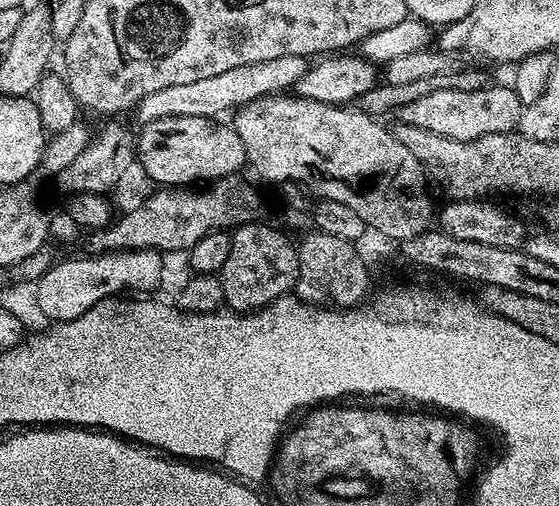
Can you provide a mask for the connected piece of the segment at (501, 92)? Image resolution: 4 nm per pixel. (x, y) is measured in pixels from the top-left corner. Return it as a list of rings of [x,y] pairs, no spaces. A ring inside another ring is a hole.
[[[490,83],[485,89],[475,91],[434,91],[431,95],[401,107],[399,116],[404,124],[427,127],[427,131],[435,131],[435,135],[447,135],[447,139],[474,141],[479,139],[479,135],[514,132],[521,120],[522,108],[512,87],[508,84]]]

